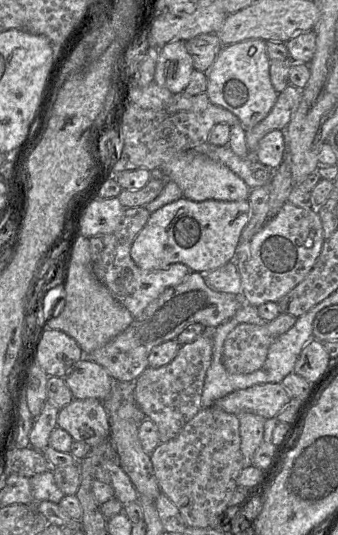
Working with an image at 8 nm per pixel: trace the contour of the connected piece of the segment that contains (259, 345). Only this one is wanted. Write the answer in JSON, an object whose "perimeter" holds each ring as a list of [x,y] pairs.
{"perimeter":[[[279,314],[264,325],[241,323],[227,336],[224,342],[222,362],[231,374],[248,374],[262,367],[272,342],[287,332],[297,318]]]}

